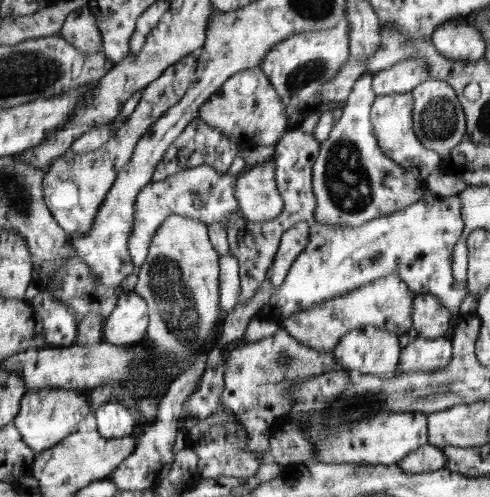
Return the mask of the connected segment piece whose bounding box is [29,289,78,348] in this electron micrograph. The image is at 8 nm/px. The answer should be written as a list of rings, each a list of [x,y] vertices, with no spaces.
[[[42,289],[29,301],[44,321],[46,347],[60,348],[75,345],[78,319],[62,303],[55,301]]]

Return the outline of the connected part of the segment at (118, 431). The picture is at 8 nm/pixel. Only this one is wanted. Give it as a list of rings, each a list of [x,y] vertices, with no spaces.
[[[121,397],[110,400],[96,410],[96,421],[98,422],[98,432],[103,437],[109,439],[122,438],[131,435],[136,421],[133,414],[120,404]]]

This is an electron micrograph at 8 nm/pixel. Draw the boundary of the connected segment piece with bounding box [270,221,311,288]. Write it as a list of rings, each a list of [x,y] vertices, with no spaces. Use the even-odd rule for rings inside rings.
[[[308,221],[297,222],[283,232],[270,268],[270,282],[274,288],[284,282],[293,262],[308,246],[310,235],[311,223]]]

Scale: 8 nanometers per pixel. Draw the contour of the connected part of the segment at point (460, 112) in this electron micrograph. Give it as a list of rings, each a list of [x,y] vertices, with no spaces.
[[[429,78],[419,84],[413,91],[413,129],[426,149],[436,152],[446,158],[466,139],[468,123],[465,111],[455,90],[446,81]]]

